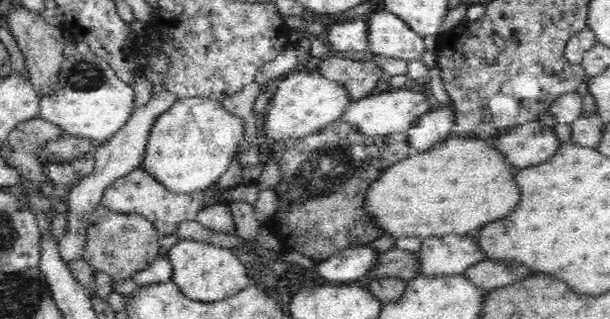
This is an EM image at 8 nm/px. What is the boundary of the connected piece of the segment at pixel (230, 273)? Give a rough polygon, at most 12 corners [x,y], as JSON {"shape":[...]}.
{"shape":[[212,243],[167,253],[189,299],[220,302],[254,282],[245,261]]}

